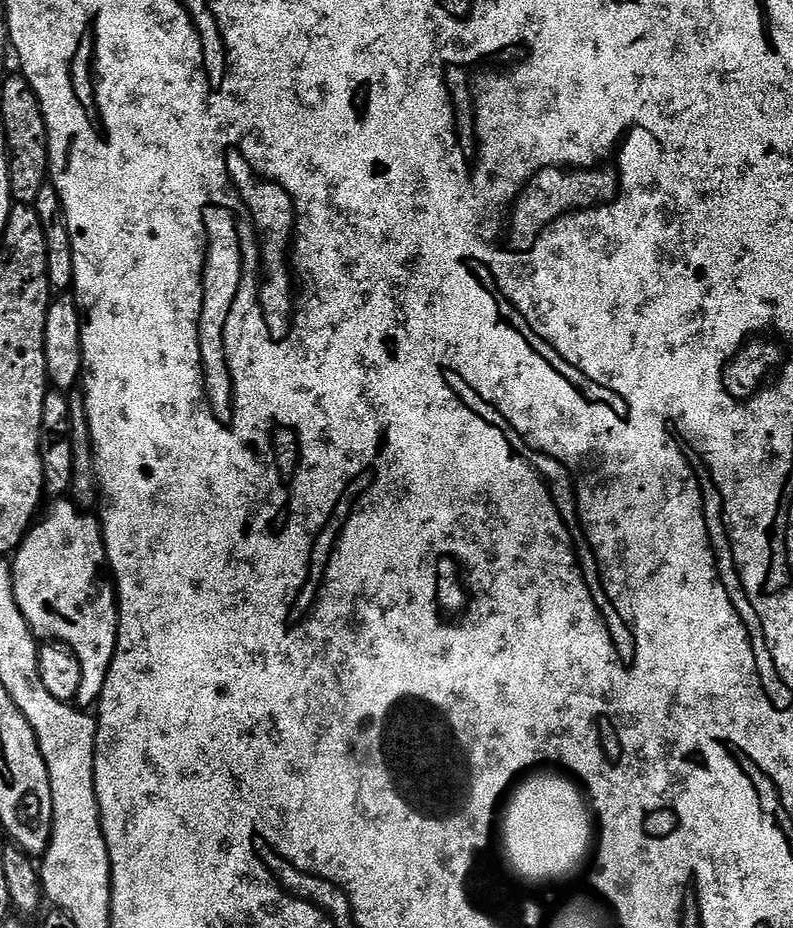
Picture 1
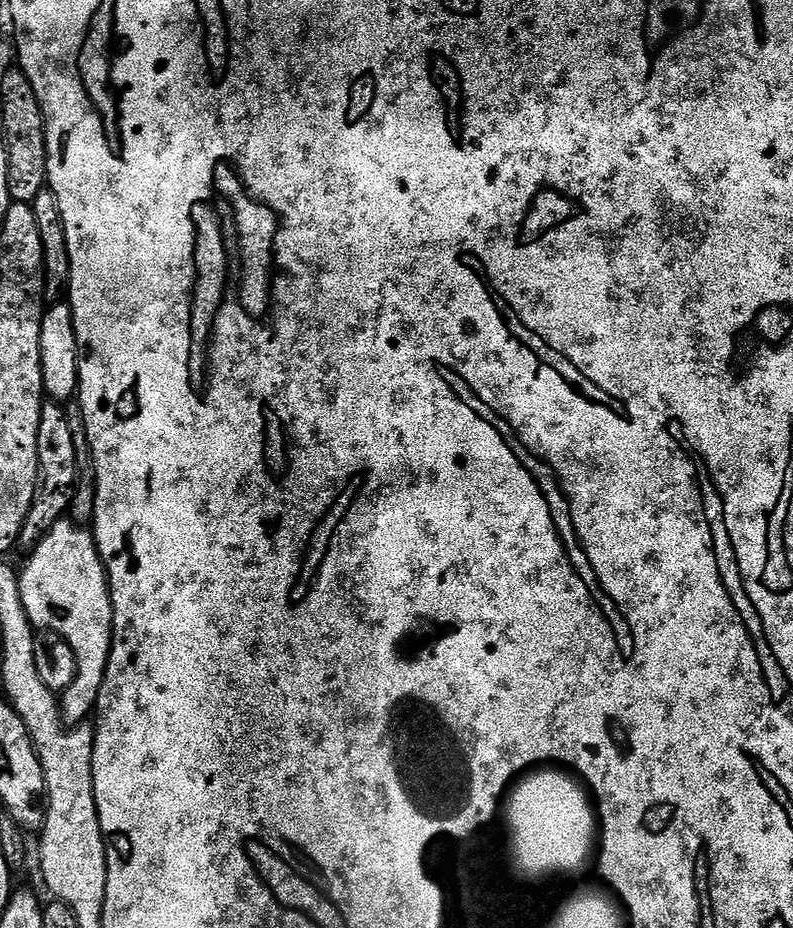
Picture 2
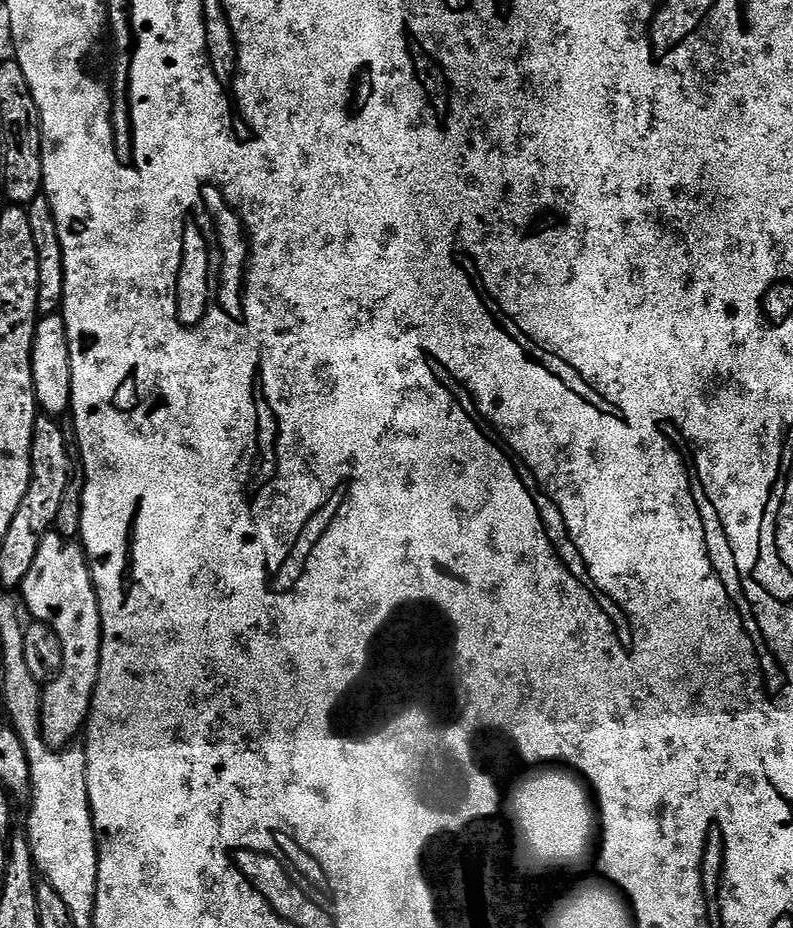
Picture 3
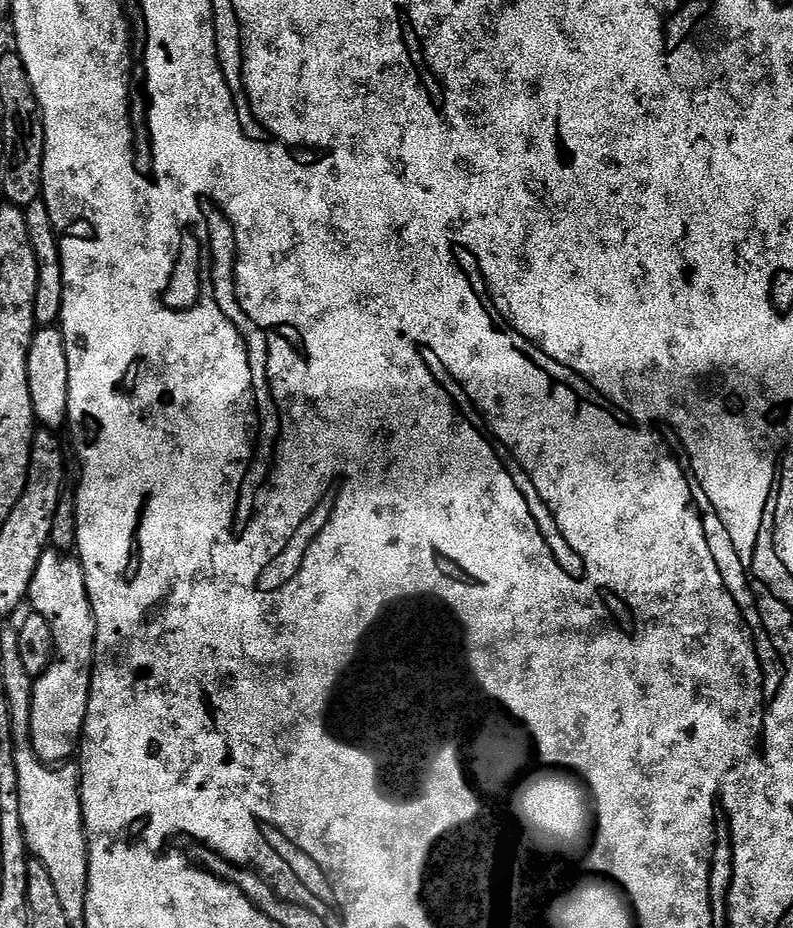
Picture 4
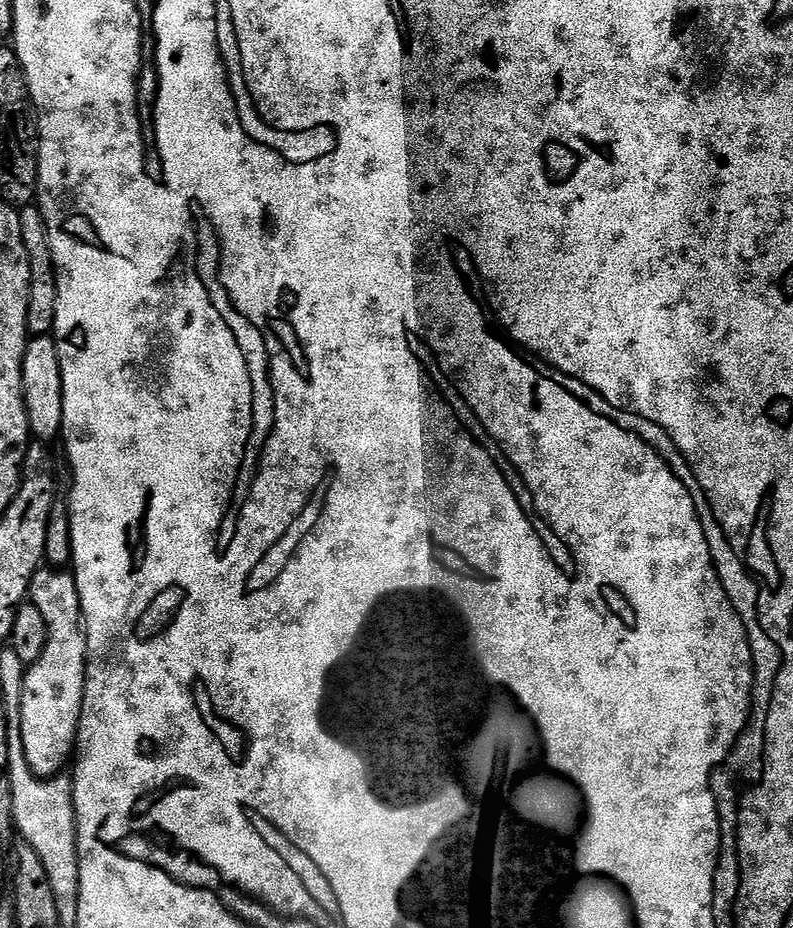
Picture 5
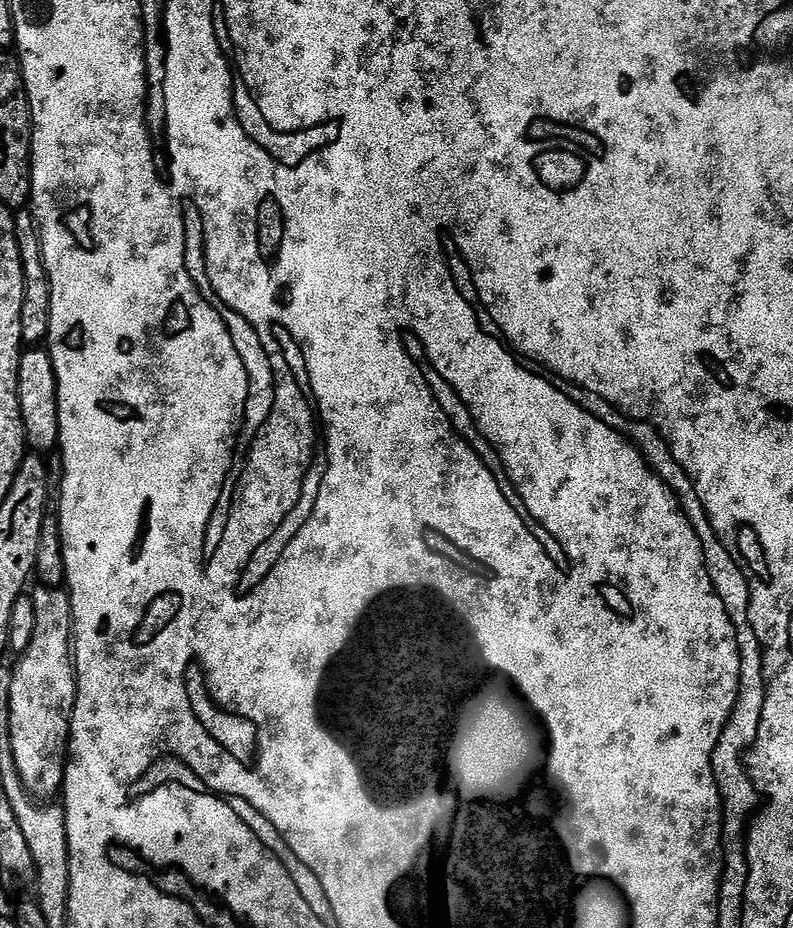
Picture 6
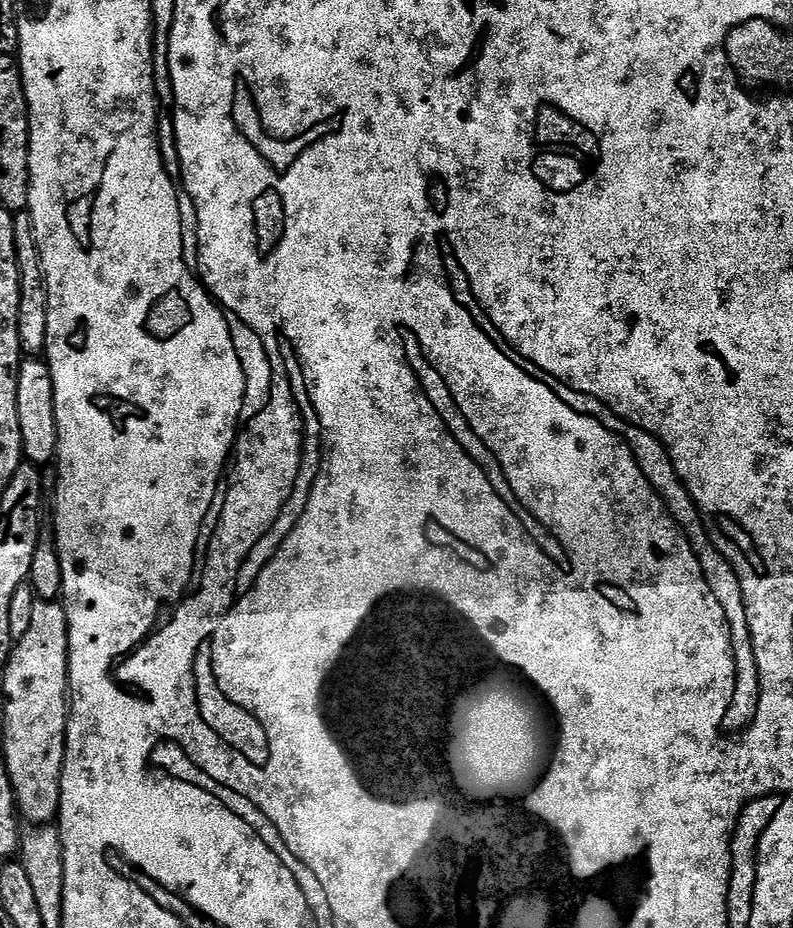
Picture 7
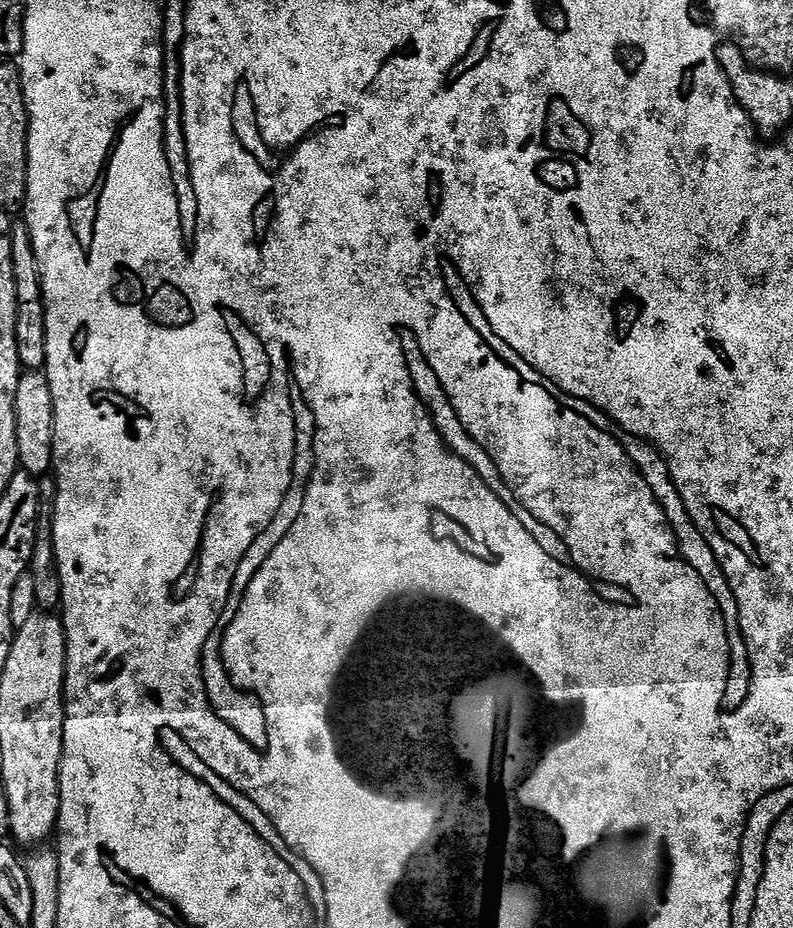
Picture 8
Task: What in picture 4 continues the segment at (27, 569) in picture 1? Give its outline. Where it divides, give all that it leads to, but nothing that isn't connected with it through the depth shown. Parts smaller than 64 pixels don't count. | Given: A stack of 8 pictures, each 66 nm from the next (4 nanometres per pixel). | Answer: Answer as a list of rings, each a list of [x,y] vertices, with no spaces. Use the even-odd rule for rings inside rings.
[[[60,550],[45,551],[28,587],[28,600],[35,615],[46,618],[52,627],[54,658],[35,677],[30,706],[30,734],[34,754],[44,764],[59,766],[77,751],[88,709],[88,682],[92,646],[96,643],[96,623],[84,585],[84,571],[75,555]]]

